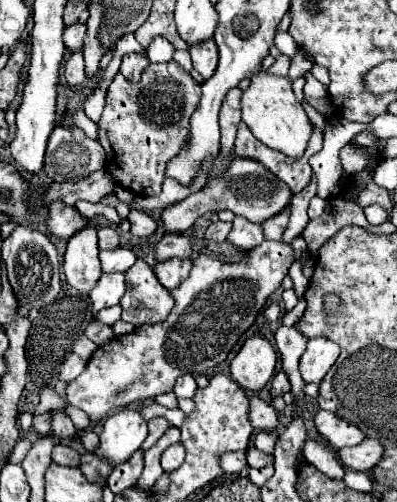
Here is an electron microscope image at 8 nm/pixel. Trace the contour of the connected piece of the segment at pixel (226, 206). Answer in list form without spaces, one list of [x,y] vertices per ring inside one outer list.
[[[233,158],[231,166],[227,166],[225,170],[215,172],[199,192],[191,194],[189,198],[169,204],[161,210],[161,222],[165,232],[169,234],[185,234],[193,222],[203,216],[205,212],[217,212],[217,210],[231,210],[237,216],[245,216],[251,222],[265,222],[267,218],[271,218],[273,214],[281,212],[287,202],[291,200],[291,192],[289,188],[279,182],[279,178],[275,174],[271,174],[269,170],[265,170],[259,162],[255,160],[243,160],[243,158]]]

